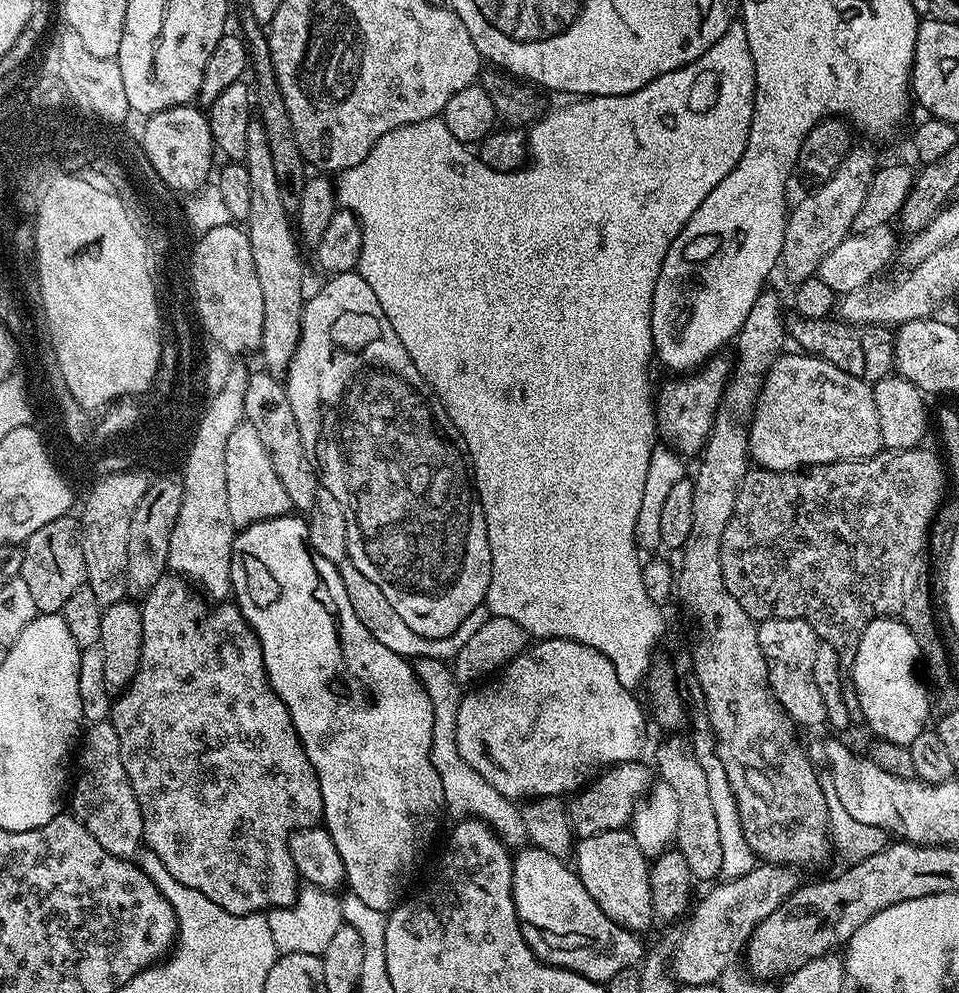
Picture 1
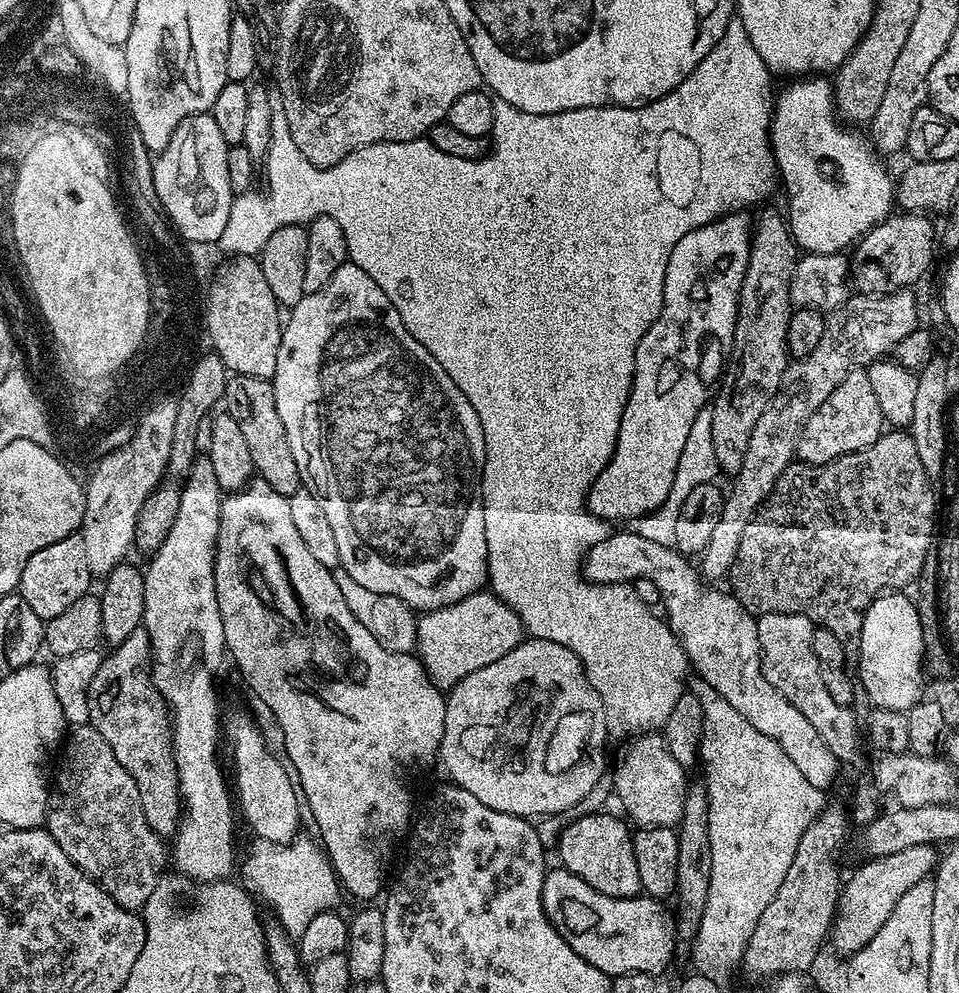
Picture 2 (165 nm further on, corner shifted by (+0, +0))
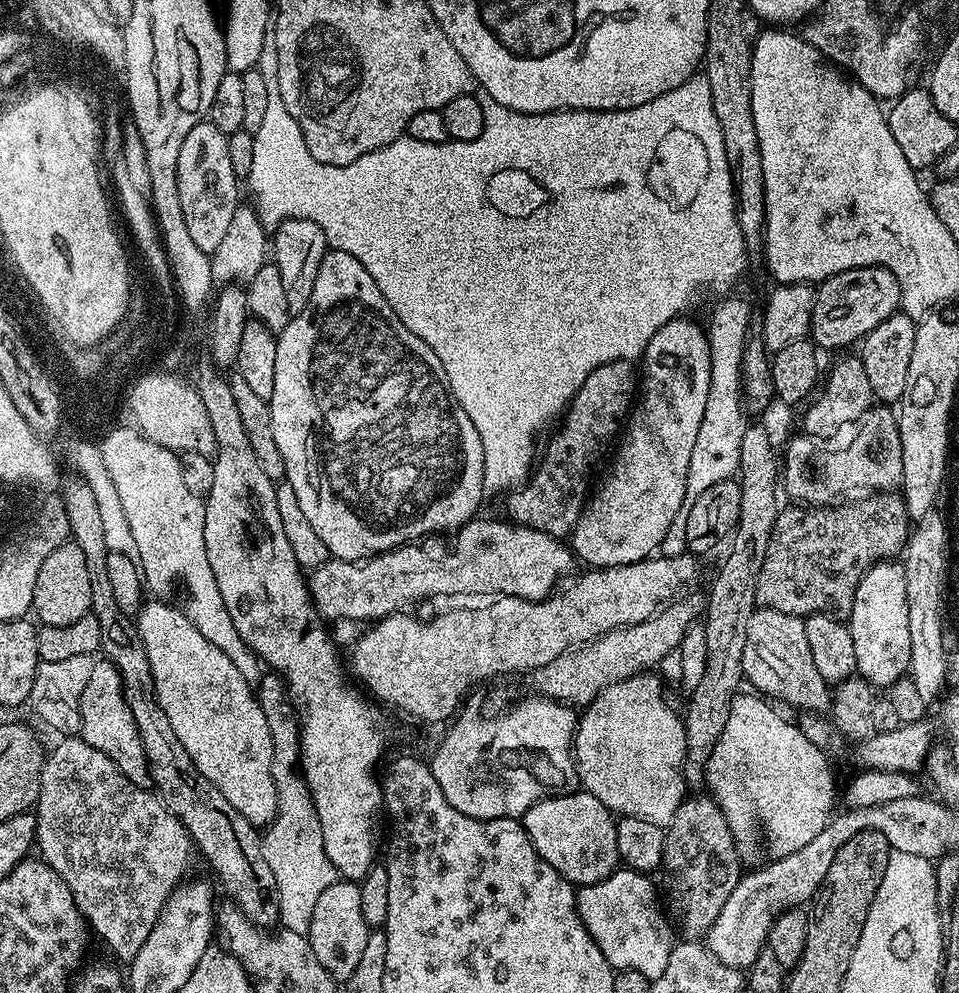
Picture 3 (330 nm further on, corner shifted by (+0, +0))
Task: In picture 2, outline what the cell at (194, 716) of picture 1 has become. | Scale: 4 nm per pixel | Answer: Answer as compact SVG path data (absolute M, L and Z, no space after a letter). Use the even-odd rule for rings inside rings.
M143 626L134 630L126 642L115 645L109 652L112 653L107 653L102 666L98 666L94 682L90 682L88 723L106 738L106 746L122 762L122 770L134 778L146 822L160 837L171 838L180 827L182 801L172 757L172 718L152 681L152 647L147 630Z

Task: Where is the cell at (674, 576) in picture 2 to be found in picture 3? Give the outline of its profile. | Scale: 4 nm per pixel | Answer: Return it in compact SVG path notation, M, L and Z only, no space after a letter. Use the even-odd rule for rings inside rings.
M473 518L465 522L462 527L456 529L452 535L437 534L435 536L425 536L422 540L417 540L411 544L401 544L399 548L391 548L389 552L384 552L380 556L371 556L369 560L337 560L329 558L325 564L311 569L306 583L308 593L312 595L312 603L316 605L316 611L320 613L325 621L335 622L338 620L358 620L361 622L375 622L391 616L392 613L407 609L407 604L416 604L419 600L424 600L427 596L484 596L480 598L492 598L497 596L517 596L523 600L547 600L553 592L557 591L558 585L565 579L564 575L572 568L574 553L567 543L559 536L551 536L542 530L534 530L517 526L515 523L504 520L480 520Z

